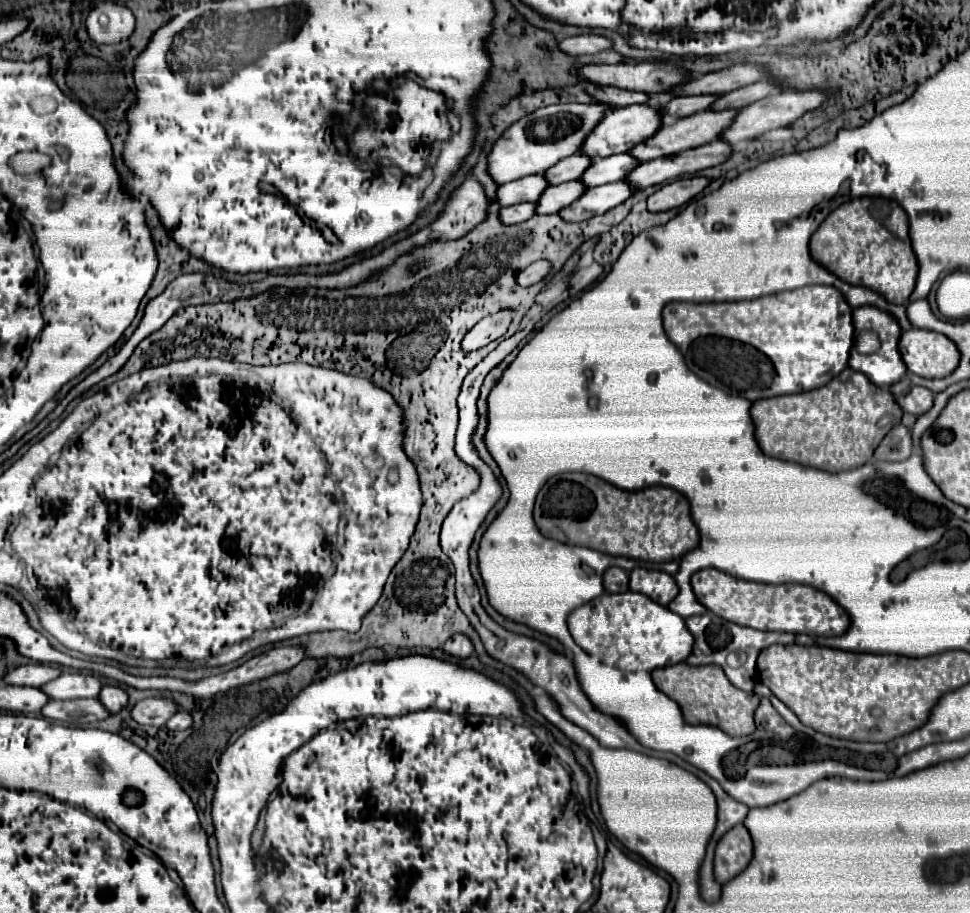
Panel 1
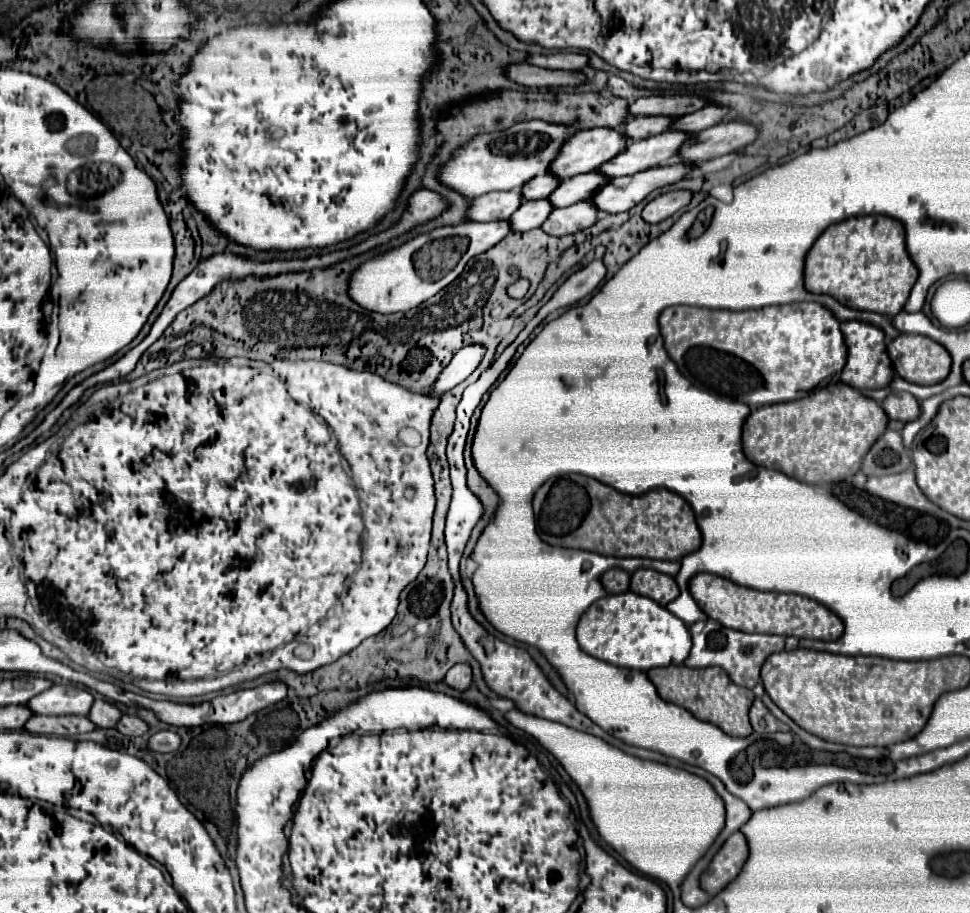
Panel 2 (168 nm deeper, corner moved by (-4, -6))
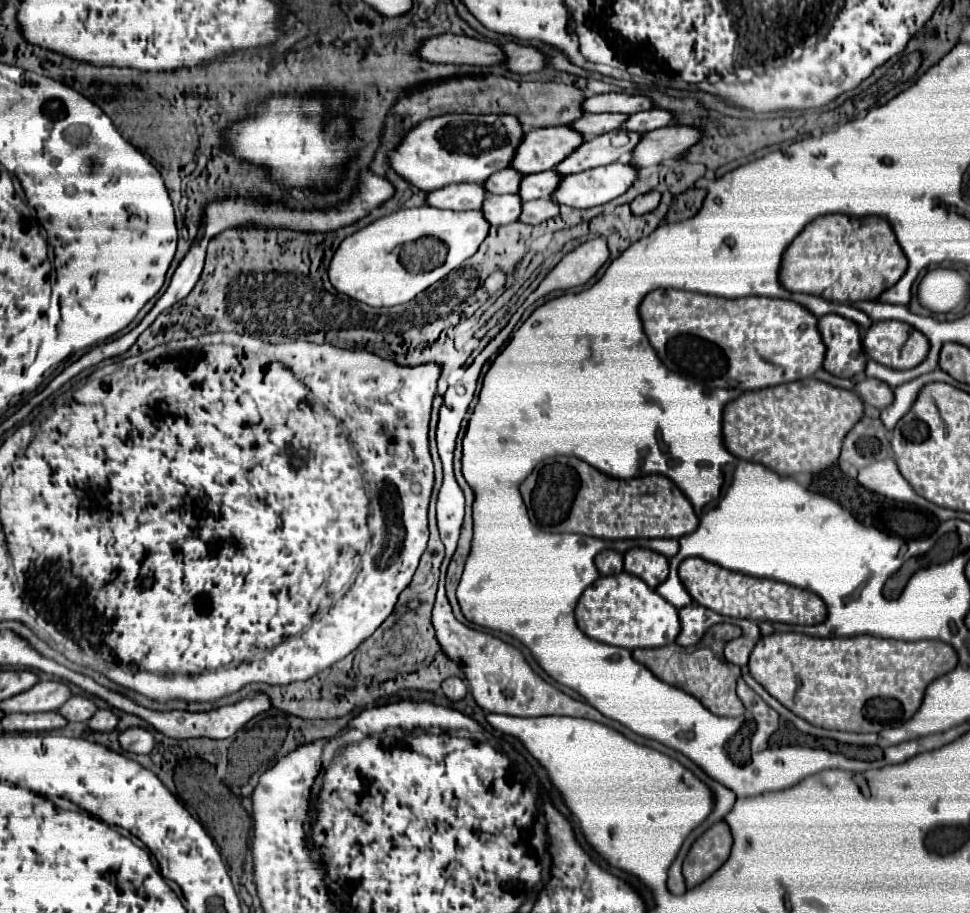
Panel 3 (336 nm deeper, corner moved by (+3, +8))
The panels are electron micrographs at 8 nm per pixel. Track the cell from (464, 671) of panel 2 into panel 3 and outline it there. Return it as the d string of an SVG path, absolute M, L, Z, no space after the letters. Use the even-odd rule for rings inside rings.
M449 678L447 682L443 682L443 692L449 700L457 702L457 700L463 700L465 694L467 694L467 686L461 678Z

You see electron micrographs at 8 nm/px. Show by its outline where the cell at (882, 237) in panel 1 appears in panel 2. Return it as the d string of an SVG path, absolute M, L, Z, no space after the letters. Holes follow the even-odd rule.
M882 214L852 216L828 226L806 256L804 280L810 292L824 292L850 308L872 310L896 316L908 302L910 290L918 280L908 250L904 226Z

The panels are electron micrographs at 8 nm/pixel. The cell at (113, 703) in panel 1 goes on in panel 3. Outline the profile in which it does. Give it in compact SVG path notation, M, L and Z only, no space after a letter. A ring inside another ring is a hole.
M71 696L67 704L59 708L59 714L69 722L87 722L95 714L95 704L85 696Z

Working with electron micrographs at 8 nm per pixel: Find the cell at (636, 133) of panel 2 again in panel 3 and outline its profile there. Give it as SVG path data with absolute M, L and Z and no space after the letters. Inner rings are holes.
M583 114L583 118L571 122L571 128L583 138L595 138L599 134L619 130L625 120L625 114Z

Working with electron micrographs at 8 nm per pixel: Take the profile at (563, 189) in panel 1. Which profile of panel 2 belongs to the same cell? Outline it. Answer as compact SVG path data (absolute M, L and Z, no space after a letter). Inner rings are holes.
M548 198L526 200L526 202L522 202L522 208L518 208L518 212L514 212L514 216L510 218L510 224L514 224L514 232L526 232L532 228L540 228L552 210L554 210L554 206L550 204Z

